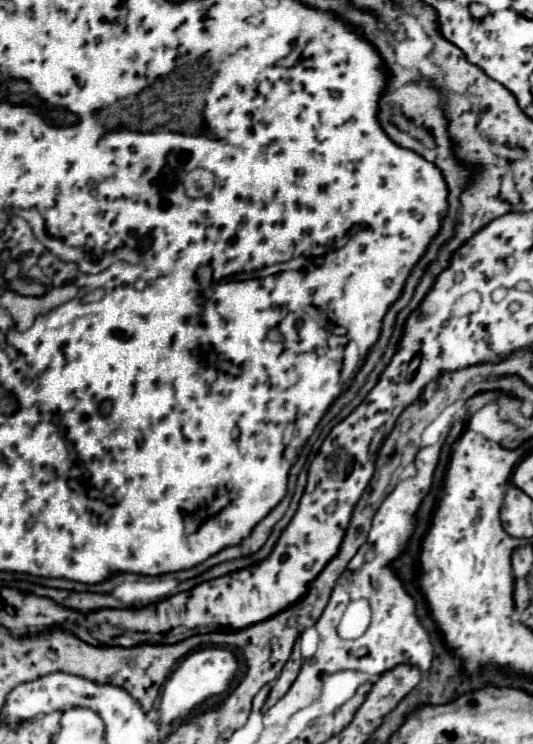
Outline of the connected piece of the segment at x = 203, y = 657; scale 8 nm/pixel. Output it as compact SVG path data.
M206 647L206 649L196 649L188 653L186 657L178 661L178 667L172 671L168 681L164 683L164 693L162 693L162 701L158 709L160 723L170 725L172 721L192 715L208 699L220 699L228 695L236 675L238 675L238 661L232 655L232 651L224 647Z

